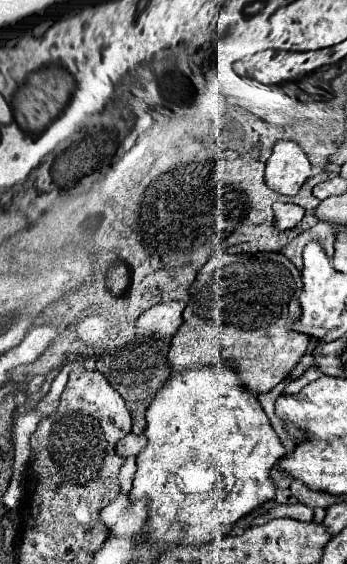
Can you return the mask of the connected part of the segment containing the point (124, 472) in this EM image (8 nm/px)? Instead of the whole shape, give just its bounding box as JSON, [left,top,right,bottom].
[119,456,137,494]

